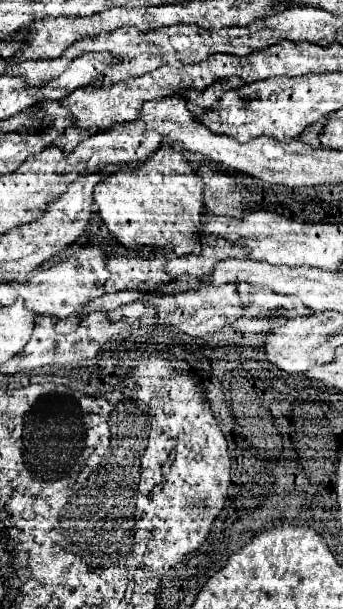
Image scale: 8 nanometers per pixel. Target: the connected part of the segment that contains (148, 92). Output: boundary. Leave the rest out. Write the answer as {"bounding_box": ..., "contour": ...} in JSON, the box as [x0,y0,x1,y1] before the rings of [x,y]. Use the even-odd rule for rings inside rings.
{"bounding_box":[55,65,179,151],"contour":[[[161,65],[155,71],[149,71],[141,77],[131,77],[127,81],[117,81],[113,85],[99,87],[99,89],[87,87],[87,89],[73,91],[67,99],[61,99],[61,101],[63,101],[63,105],[67,105],[71,109],[71,115],[75,117],[75,125],[67,127],[65,135],[61,137],[61,141],[55,141],[55,145],[61,149],[67,149],[67,151],[73,151],[83,141],[83,139],[79,139],[81,133],[77,133],[77,131],[85,131],[83,135],[93,135],[99,129],[109,129],[113,123],[125,123],[125,121],[137,119],[137,113],[145,101],[163,99],[163,97],[177,93],[179,87],[175,87],[175,83],[179,83],[177,69],[171,65]]]}

